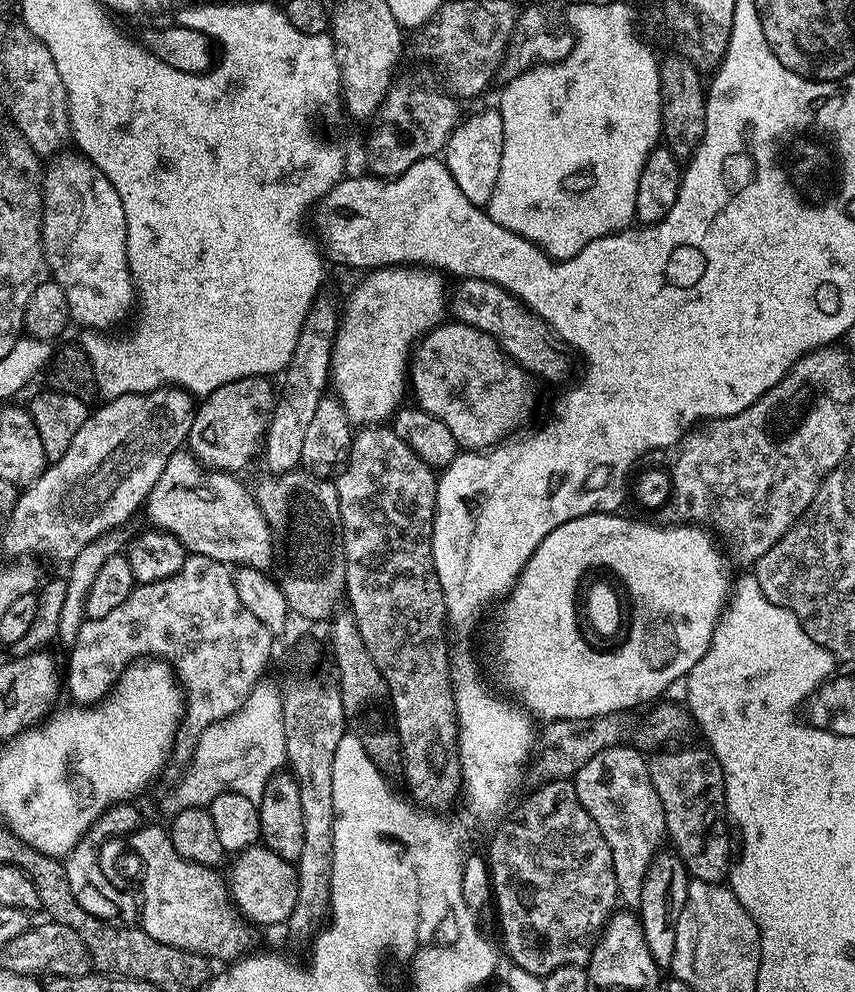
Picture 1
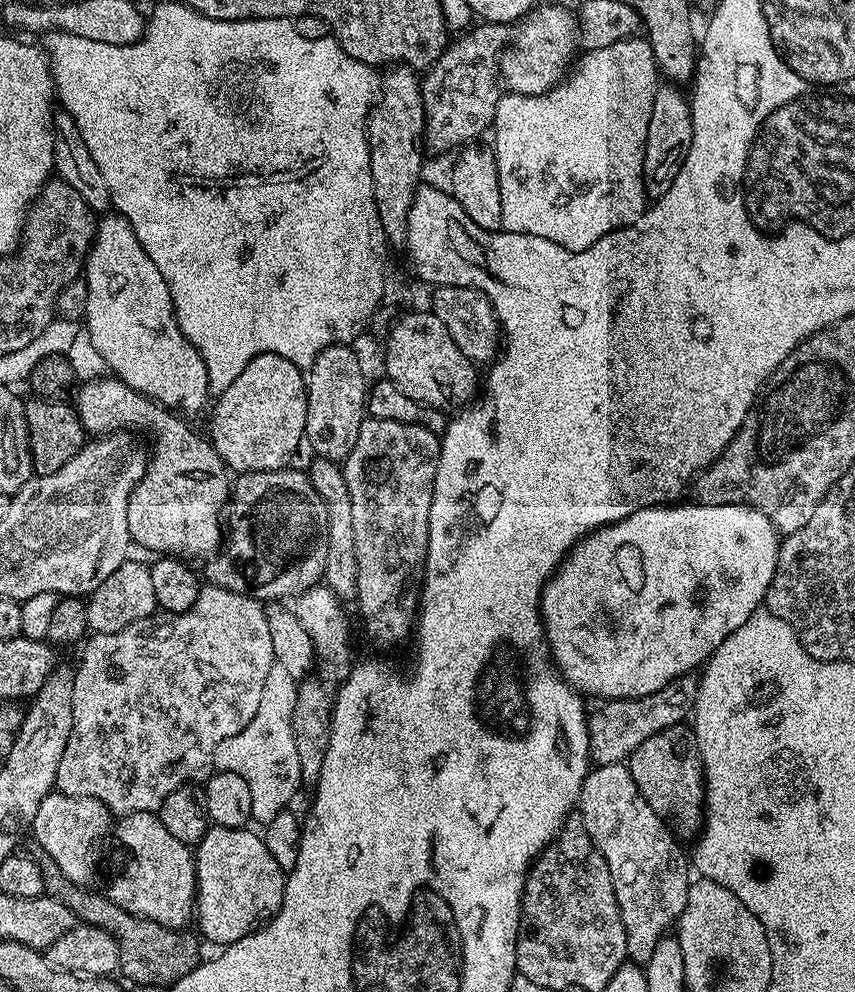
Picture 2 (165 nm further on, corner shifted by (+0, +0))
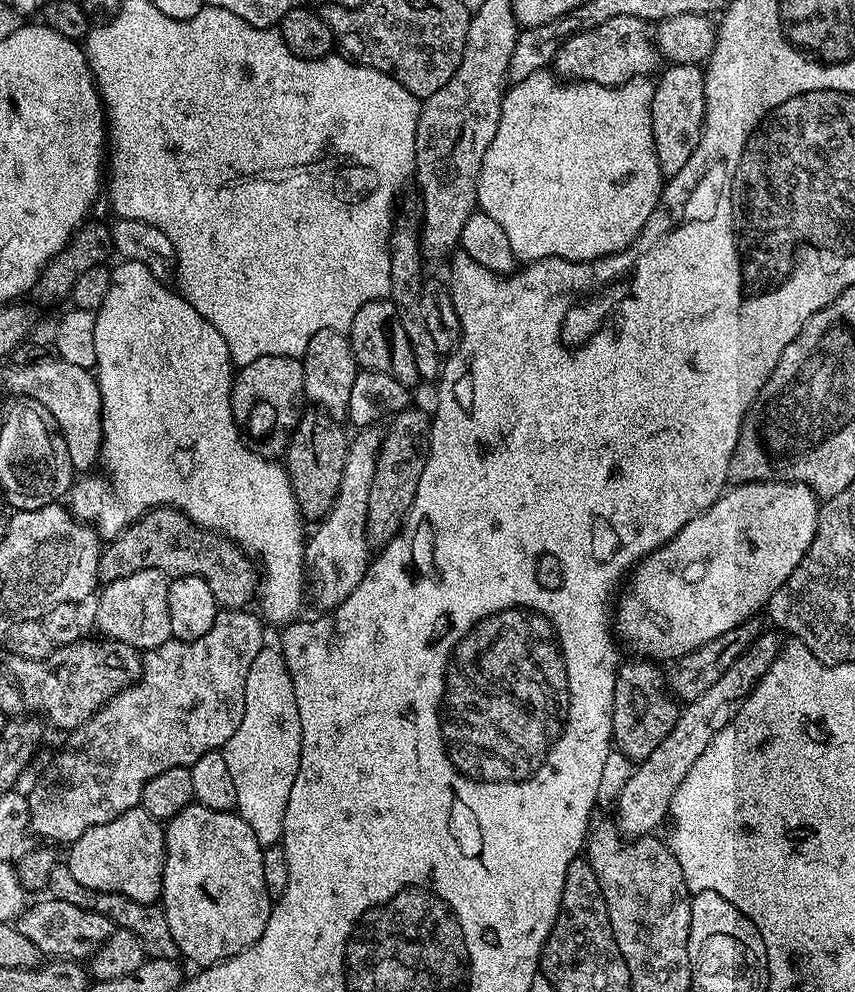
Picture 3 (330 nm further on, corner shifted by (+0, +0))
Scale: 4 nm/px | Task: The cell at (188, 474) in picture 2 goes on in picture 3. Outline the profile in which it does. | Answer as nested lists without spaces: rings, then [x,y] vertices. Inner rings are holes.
[[[59,358],[52,360],[36,360],[33,364],[24,364],[21,368],[12,368],[8,372],[8,388],[13,392],[13,397],[24,397],[50,410],[62,438],[66,442],[66,450],[70,450],[70,462],[73,469],[88,470],[92,463],[97,463],[100,455],[100,411],[102,410],[102,398],[100,388],[96,384],[96,377],[91,371],[82,366],[73,366]]]

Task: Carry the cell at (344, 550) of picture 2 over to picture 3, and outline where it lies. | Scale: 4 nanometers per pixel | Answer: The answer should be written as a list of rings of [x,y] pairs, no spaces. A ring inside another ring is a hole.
[[[323,410],[301,411],[300,421],[286,449],[286,467],[292,483],[295,507],[311,522],[319,522],[330,510],[342,482],[342,466],[346,464],[349,433],[340,429],[341,421]]]

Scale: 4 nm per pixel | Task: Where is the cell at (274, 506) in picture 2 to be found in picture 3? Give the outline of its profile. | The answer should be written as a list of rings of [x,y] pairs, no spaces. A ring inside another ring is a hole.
[[[162,507],[154,508],[144,513],[139,520],[128,525],[119,536],[109,539],[103,545],[98,562],[98,574],[104,584],[114,582],[120,576],[134,574],[138,570],[158,570],[169,577],[197,576],[210,586],[217,605],[224,610],[244,610],[248,604],[257,599],[258,596],[258,568],[253,557],[247,552],[236,547],[232,540],[223,539],[218,532],[209,532],[206,528],[200,528],[192,523],[192,519],[182,514],[176,508]]]

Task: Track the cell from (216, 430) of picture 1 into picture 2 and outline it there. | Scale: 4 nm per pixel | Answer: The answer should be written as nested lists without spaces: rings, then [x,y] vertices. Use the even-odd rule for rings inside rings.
[[[263,352],[255,356],[215,400],[211,405],[210,443],[233,473],[269,472],[285,467],[304,440],[306,376],[297,364],[278,354]]]

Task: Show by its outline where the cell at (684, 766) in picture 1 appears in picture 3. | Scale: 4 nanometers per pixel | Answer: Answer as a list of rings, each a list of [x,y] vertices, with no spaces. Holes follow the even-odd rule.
[[[647,658],[635,659],[625,664],[623,661],[616,670],[612,738],[621,754],[628,757],[629,761],[639,762],[654,754],[654,746],[658,746],[658,742],[670,734],[674,722],[680,717],[680,708],[666,691],[666,676],[661,665]]]

